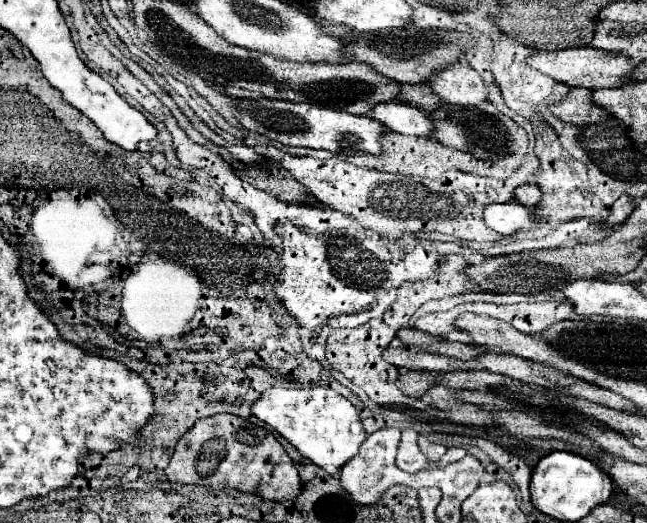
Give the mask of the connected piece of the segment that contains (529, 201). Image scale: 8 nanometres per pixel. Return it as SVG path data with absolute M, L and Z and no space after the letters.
M523 184L515 190L515 198L523 204L523 206L537 206L541 200L543 192L537 184Z

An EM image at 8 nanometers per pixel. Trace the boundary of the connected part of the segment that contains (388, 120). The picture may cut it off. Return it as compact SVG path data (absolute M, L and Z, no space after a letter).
M403 102L377 104L371 116L379 120L383 126L387 126L389 130L399 134L411 134L411 136L433 134L433 120L425 112L419 112L417 108L411 108L409 104Z

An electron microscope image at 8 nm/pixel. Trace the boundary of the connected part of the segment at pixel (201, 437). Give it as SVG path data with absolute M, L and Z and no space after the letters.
M227 412L197 420L195 426L183 434L167 466L167 478L171 482L203 484L207 488L235 488L279 502L295 498L301 488L297 468L279 440L265 428Z

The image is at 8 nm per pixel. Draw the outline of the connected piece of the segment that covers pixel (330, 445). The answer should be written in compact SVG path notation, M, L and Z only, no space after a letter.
M269 388L263 392L263 396L253 404L253 414L267 422L269 426L275 429L283 438L287 438L299 452L301 456L309 458L327 474L337 474L337 470L349 462L359 452L361 444L372 433L367 433L364 427L349 427L349 416L355 416L355 406L337 394L331 388L293 388L293 390L283 390L283 388Z

